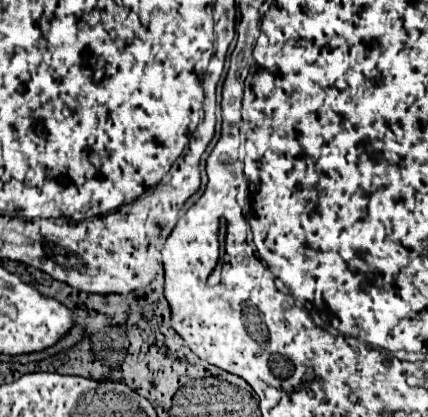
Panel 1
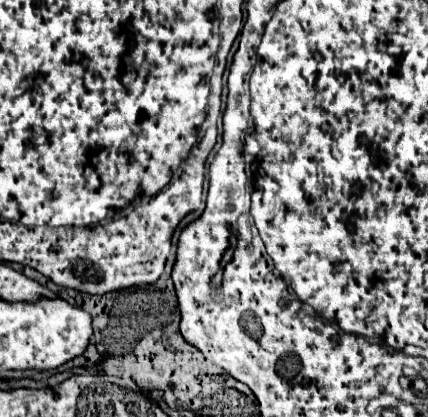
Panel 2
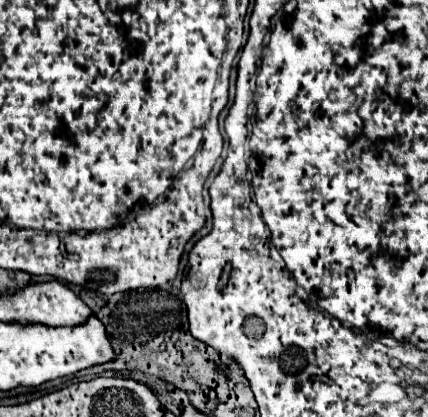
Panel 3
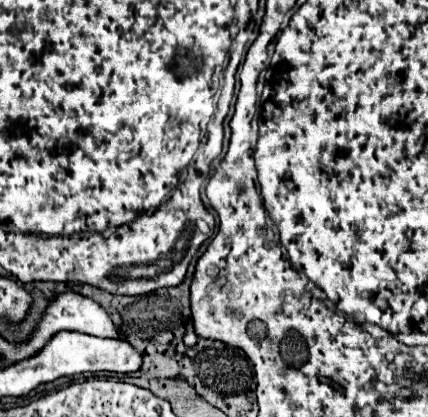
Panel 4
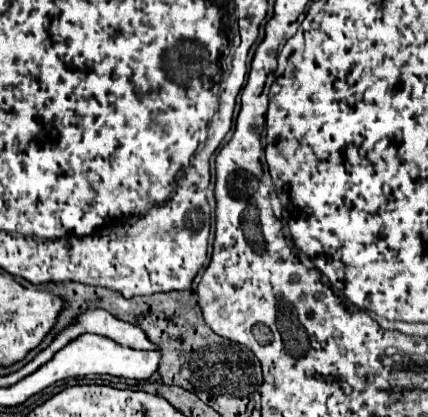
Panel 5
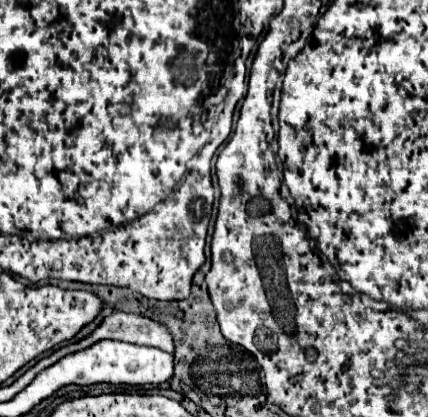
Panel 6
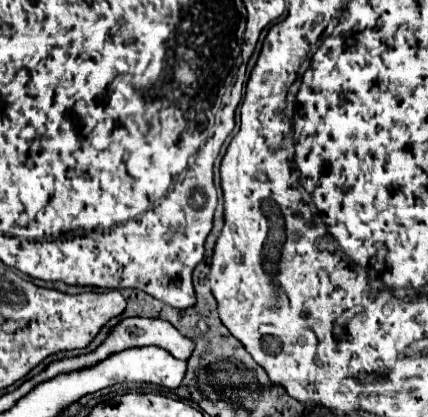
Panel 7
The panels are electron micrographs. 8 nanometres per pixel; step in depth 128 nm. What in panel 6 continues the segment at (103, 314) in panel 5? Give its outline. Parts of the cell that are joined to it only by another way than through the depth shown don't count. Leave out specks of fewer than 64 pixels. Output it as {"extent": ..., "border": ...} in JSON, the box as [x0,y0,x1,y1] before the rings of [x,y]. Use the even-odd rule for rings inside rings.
{"extent":[52,312,174,362],"border":[[[114,312],[114,314],[106,316],[102,320],[102,324],[94,332],[90,332],[86,338],[54,350],[52,362],[60,360],[66,354],[84,350],[84,348],[88,348],[88,344],[94,344],[96,340],[104,340],[104,338],[138,344],[138,346],[152,346],[152,348],[160,348],[164,352],[174,352],[172,336],[168,334],[168,330],[162,324],[158,324],[146,316],[140,316],[140,314]]]}

